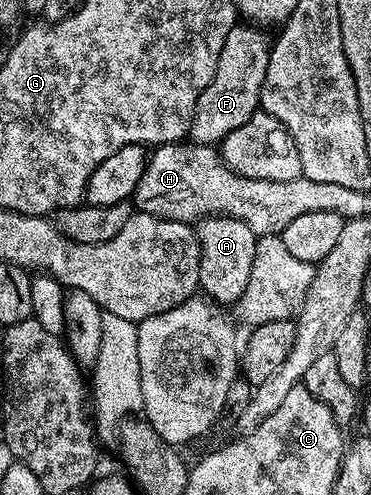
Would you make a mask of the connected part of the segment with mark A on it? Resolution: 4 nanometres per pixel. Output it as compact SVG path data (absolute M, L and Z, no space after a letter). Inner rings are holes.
M213 215L205 217L195 226L200 241L200 289L208 292L213 302L235 302L250 279L250 267L254 261L256 233L242 223L242 219Z

